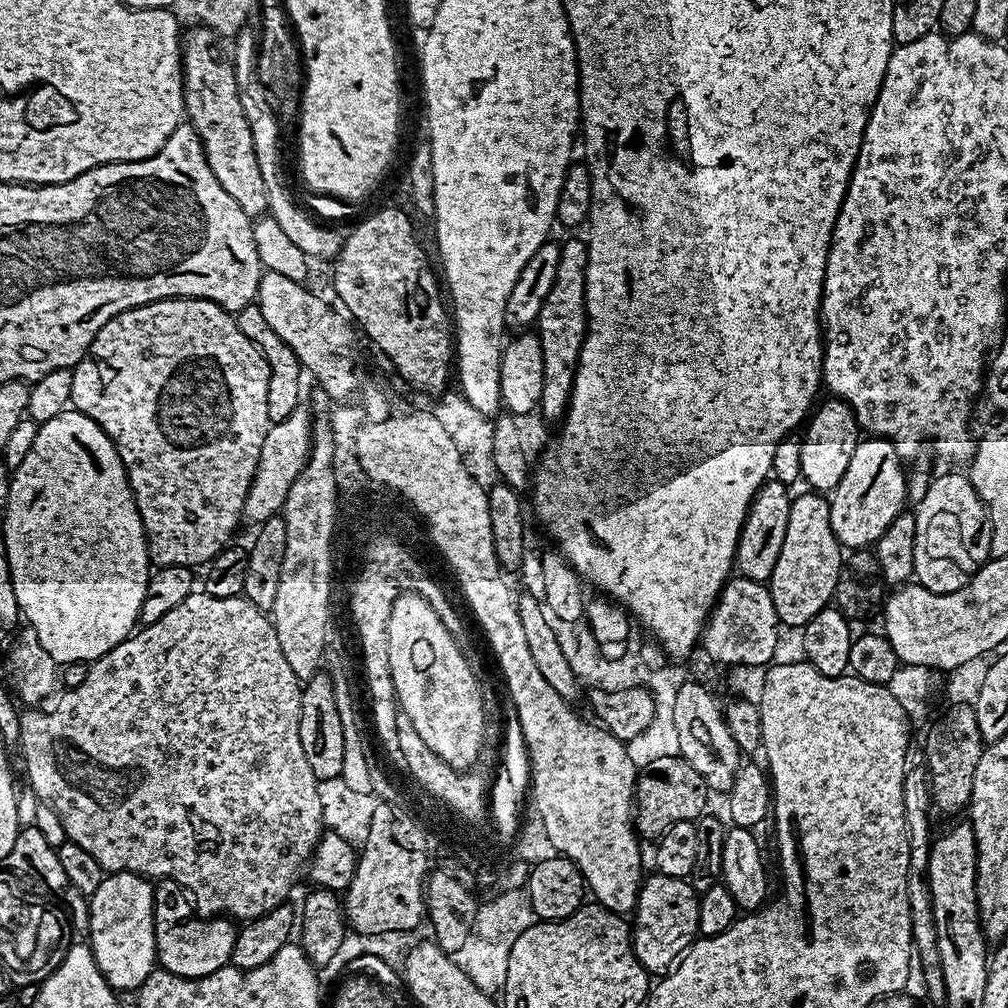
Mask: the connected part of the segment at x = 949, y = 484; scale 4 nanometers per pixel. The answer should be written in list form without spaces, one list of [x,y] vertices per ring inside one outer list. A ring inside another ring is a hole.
[[[967,473],[933,475],[922,500],[915,503],[913,577],[931,593],[953,593],[988,562],[992,551],[992,519]]]

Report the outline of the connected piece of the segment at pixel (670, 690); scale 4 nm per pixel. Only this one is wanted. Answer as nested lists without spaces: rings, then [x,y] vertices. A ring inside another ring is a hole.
[[[632,650],[625,651],[625,654],[618,658],[599,659],[595,665],[594,672],[588,680],[595,686],[607,692],[617,693],[618,690],[630,690],[645,688],[657,701],[657,716],[638,739],[625,743],[628,757],[638,770],[642,770],[651,762],[659,758],[674,757],[680,755],[681,747],[678,745],[678,730],[675,725],[674,707],[678,690],[691,681],[692,676],[684,668],[685,665],[672,662],[670,666],[654,668],[650,666],[638,653]]]

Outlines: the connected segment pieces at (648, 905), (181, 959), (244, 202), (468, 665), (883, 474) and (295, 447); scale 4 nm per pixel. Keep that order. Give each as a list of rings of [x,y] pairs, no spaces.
[[[650,875],[641,883],[640,895],[634,909],[636,924],[631,925],[632,949],[636,952],[638,962],[650,974],[667,974],[672,971],[680,957],[687,952],[699,933],[699,906],[700,896],[687,879],[679,876]]]
[[[161,879],[155,885],[152,923],[156,926],[156,959],[159,967],[170,974],[198,979],[214,974],[231,961],[237,925],[228,918],[201,918],[196,914],[188,916],[190,900],[188,904],[187,899],[189,897],[175,880]]]
[[[203,26],[195,27],[189,32],[187,29],[182,40],[181,65],[184,73],[184,104],[188,122],[204,144],[207,162],[210,163],[219,185],[230,194],[236,204],[239,204],[246,217],[251,220],[261,219],[269,211],[269,196],[256,158],[252,130],[243,110],[239,78],[236,76],[235,67],[229,61],[227,63],[223,61],[224,56],[216,45],[218,43],[216,33]]]
[[[406,592],[393,604],[389,620],[389,660],[393,676],[393,688],[399,703],[399,711],[413,720],[414,730],[442,761],[450,767],[468,770],[479,758],[485,738],[486,717],[483,710],[480,680],[474,674],[473,661],[464,657],[456,645],[450,629],[428,596],[418,592]]]
[[[882,436],[861,438],[854,446],[854,455],[846,466],[846,474],[842,474],[842,482],[830,494],[828,505],[830,506],[830,526],[834,534],[840,539],[845,549],[871,549],[882,534],[886,534],[886,528],[894,518],[898,518],[900,512],[906,508],[907,479],[906,468],[900,465],[902,453],[890,440]]]
[[[301,406],[282,422],[272,424],[268,429],[266,438],[262,442],[262,454],[258,458],[256,473],[252,479],[250,490],[246,494],[243,519],[252,523],[252,526],[264,524],[283,509],[286,494],[304,469],[308,455],[312,449],[312,418],[313,415],[307,407]]]

